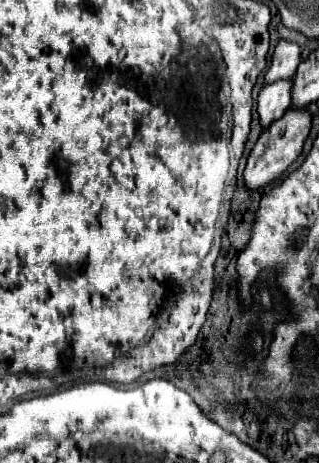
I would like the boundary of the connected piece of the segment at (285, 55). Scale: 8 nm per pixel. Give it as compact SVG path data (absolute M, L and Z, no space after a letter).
M279 40L271 58L271 68L265 74L265 84L277 82L281 78L291 78L299 62L301 62L301 48L295 42Z

